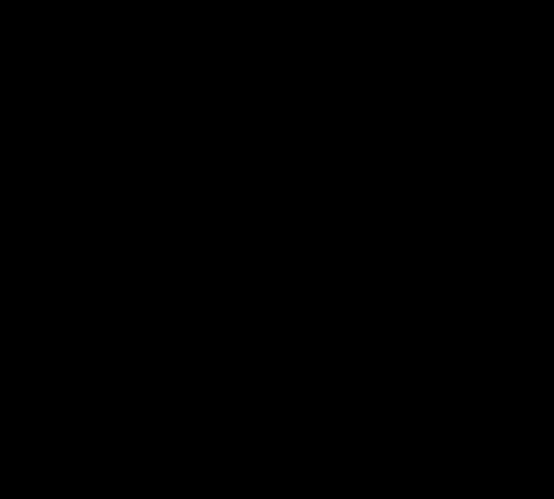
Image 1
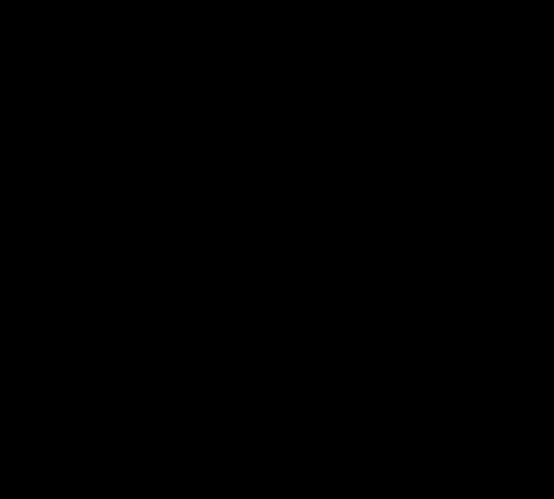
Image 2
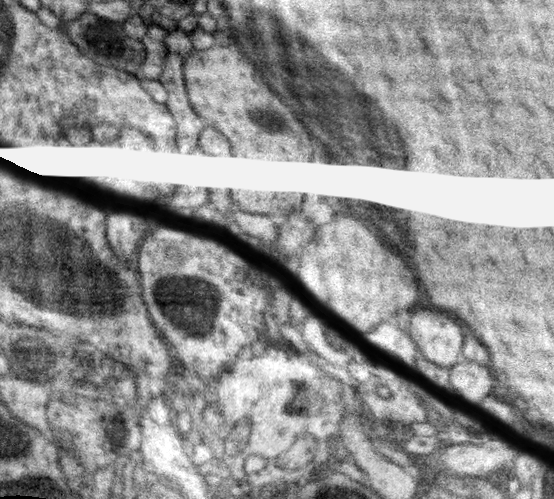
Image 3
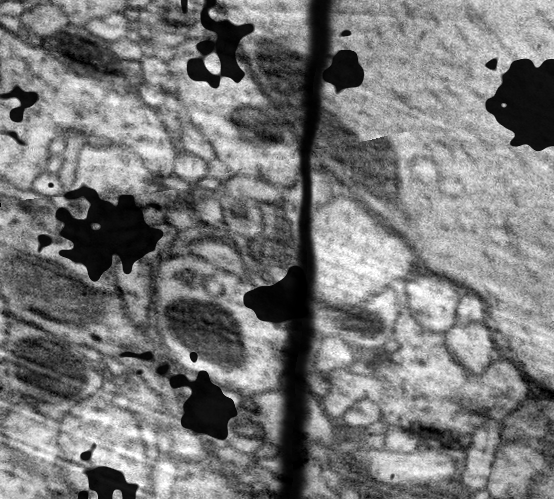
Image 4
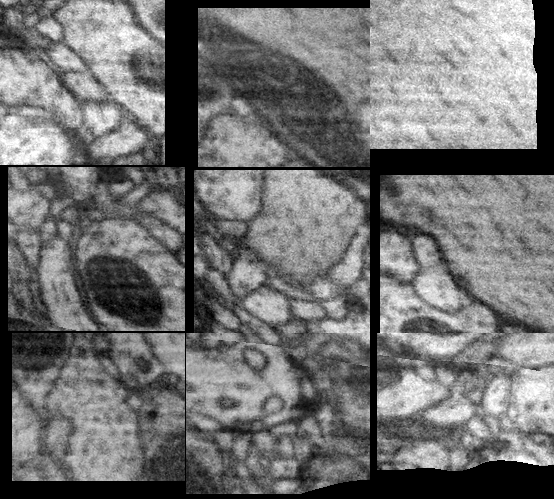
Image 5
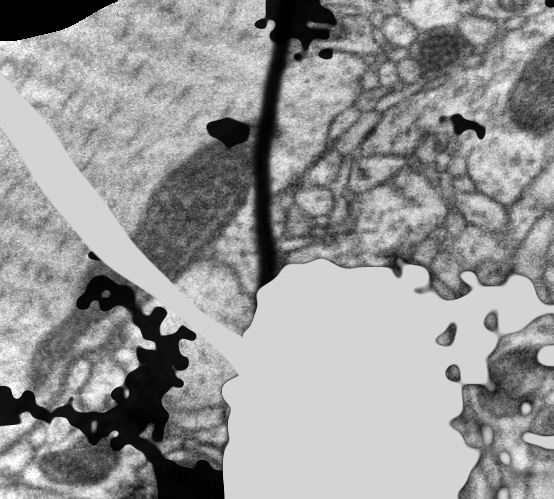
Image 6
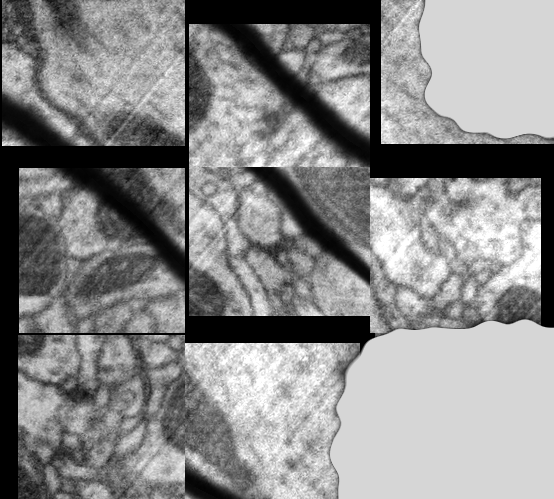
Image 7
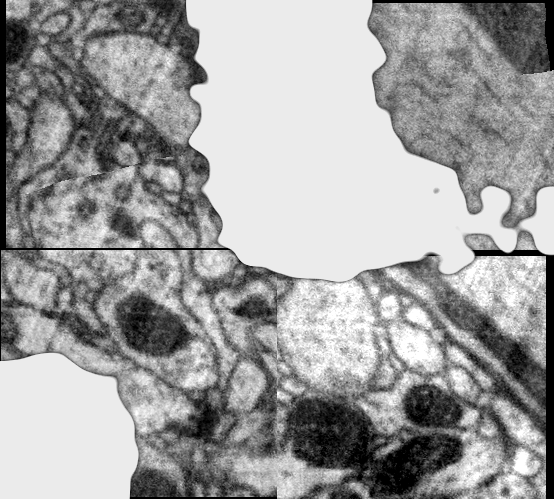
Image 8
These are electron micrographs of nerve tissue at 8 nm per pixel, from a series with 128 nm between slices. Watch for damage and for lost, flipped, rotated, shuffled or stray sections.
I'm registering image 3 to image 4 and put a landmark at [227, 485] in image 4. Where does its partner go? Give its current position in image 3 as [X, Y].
[193, 490]

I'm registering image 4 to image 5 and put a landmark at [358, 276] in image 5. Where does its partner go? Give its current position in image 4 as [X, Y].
[387, 334]

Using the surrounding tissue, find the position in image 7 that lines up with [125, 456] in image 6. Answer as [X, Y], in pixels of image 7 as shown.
[89, 212]

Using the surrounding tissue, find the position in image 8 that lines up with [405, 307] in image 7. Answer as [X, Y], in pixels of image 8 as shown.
[22, 309]

